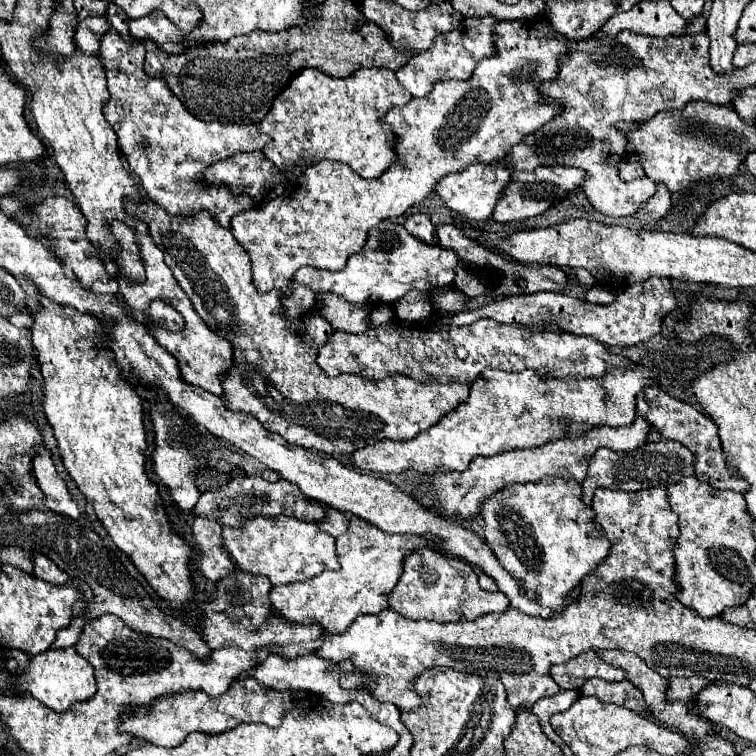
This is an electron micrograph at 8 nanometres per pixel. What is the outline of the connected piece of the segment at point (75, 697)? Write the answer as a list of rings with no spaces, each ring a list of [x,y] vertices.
[[[74,647],[68,649],[48,649],[40,655],[36,655],[30,663],[30,667],[16,677],[16,689],[18,693],[32,693],[38,701],[42,701],[52,711],[66,711],[74,701],[84,701],[96,693],[96,681],[94,681],[94,667],[76,655]]]

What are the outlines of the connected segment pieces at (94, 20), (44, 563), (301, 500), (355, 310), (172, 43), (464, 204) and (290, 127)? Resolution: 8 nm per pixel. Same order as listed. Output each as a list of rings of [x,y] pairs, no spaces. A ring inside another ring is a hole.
[[[92,15],[86,17],[82,23],[78,23],[76,29],[76,47],[80,47],[80,51],[88,53],[88,55],[98,55],[100,49],[100,39],[102,35],[106,35],[110,29],[108,17],[106,15]]]
[[[40,553],[34,555],[34,575],[38,579],[44,579],[44,581],[56,583],[56,585],[64,585],[68,581],[68,575],[64,575],[64,571],[60,571],[60,567],[56,567],[56,563],[52,563],[52,559],[44,559],[44,555],[40,555]]]
[[[240,475],[216,489],[210,489],[202,493],[198,499],[194,511],[200,517],[208,517],[218,521],[220,525],[230,525],[230,527],[240,527],[244,517],[254,517],[254,515],[294,515],[304,521],[320,521],[324,519],[322,503],[316,503],[312,499],[306,499],[292,483],[286,483],[280,479],[278,483],[270,483],[262,479],[260,475]]]
[[[318,295],[318,301],[324,309],[320,313],[332,323],[334,329],[348,333],[362,333],[368,329],[368,313],[372,305],[352,305],[336,295]]]
[[[152,11],[146,17],[130,21],[130,33],[136,39],[156,41],[166,53],[182,53],[184,35],[162,11]]]
[[[476,163],[466,167],[460,173],[452,173],[446,175],[438,185],[436,185],[436,193],[442,197],[442,201],[456,213],[464,215],[470,221],[486,221],[492,217],[492,211],[496,209],[496,203],[500,201],[500,195],[504,193],[504,187],[508,187],[510,183],[510,171],[502,165],[502,163]]]
[[[374,67],[374,69],[358,69],[356,75],[348,79],[334,79],[330,75],[324,75],[320,69],[304,69],[300,71],[290,85],[276,97],[270,113],[260,121],[260,131],[272,137],[272,147],[264,149],[264,155],[288,177],[298,177],[306,167],[310,167],[314,161],[338,161],[350,165],[358,175],[372,179],[380,177],[396,159],[396,151],[392,149],[392,127],[388,127],[382,117],[392,107],[402,107],[408,103],[412,95],[400,87],[394,71],[388,71],[386,67]]]

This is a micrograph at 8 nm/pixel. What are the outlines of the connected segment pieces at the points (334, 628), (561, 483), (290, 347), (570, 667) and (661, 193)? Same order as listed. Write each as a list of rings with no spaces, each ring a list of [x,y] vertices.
[[[350,517],[344,535],[336,537],[336,555],[340,569],[324,571],[304,583],[288,583],[270,591],[272,607],[290,621],[312,625],[318,623],[326,633],[342,633],[364,613],[380,613],[388,609],[388,595],[404,573],[404,559],[430,543],[440,543],[436,535],[386,535],[378,527]]]
[[[544,479],[544,483],[510,485],[510,487],[506,487],[504,491],[496,493],[494,497],[490,497],[490,499],[482,505],[482,517],[484,517],[484,521],[486,521],[486,525],[484,525],[484,537],[486,537],[486,541],[488,541],[488,545],[490,545],[490,549],[494,551],[496,559],[500,561],[500,565],[502,565],[514,579],[518,579],[518,583],[520,583],[524,595],[528,595],[530,599],[538,601],[538,603],[544,605],[544,607],[554,607],[554,611],[556,611],[556,607],[560,607],[560,611],[562,611],[562,609],[566,607],[566,597],[568,597],[568,593],[574,591],[574,589],[580,585],[582,577],[588,575],[588,573],[592,573],[594,567],[608,555],[610,543],[608,543],[606,537],[602,537],[602,531],[600,531],[598,525],[592,521],[592,519],[594,519],[592,513],[594,513],[594,511],[592,511],[588,505],[582,503],[582,485],[576,483],[574,479],[570,479],[570,481],[566,481],[566,479]]]
[[[148,197],[140,201],[124,199],[126,213],[138,217],[148,225],[148,233],[156,247],[164,251],[166,265],[172,269],[178,285],[190,297],[196,313],[204,319],[204,323],[228,339],[234,347],[234,367],[222,381],[226,405],[232,411],[242,411],[254,415],[264,423],[266,429],[282,435],[288,443],[296,443],[304,449],[314,449],[328,455],[352,455],[354,451],[372,445],[380,439],[404,441],[414,439],[420,431],[432,427],[442,415],[456,409],[464,399],[468,399],[466,383],[420,383],[404,375],[392,375],[382,381],[368,381],[356,373],[344,373],[340,377],[328,377],[316,363],[318,345],[306,339],[304,327],[296,325],[282,309],[282,291],[256,291],[250,273],[250,257],[236,243],[236,237],[230,229],[220,227],[208,215],[208,211],[196,211],[192,219],[170,219],[168,211],[158,203],[152,203]]]
[[[596,651],[580,653],[578,657],[562,665],[550,667],[550,675],[560,685],[560,689],[574,689],[574,691],[580,691],[584,681],[590,677],[600,677],[604,681],[624,679],[624,671],[620,671],[620,667],[612,667],[610,663],[604,663],[604,659],[596,655]]]
[[[658,185],[656,187],[656,195],[644,203],[640,207],[640,211],[636,213],[636,217],[644,223],[644,221],[658,221],[660,217],[664,217],[668,213],[668,209],[672,207],[672,193],[664,187],[664,185]]]

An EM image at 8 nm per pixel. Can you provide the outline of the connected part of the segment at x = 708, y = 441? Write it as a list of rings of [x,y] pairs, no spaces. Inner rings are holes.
[[[658,385],[646,387],[638,399],[636,399],[636,407],[638,407],[638,415],[644,417],[644,421],[648,421],[648,425],[652,429],[656,429],[664,439],[674,439],[680,441],[682,445],[690,447],[692,453],[696,453],[698,457],[698,465],[696,465],[696,477],[700,481],[706,481],[708,485],[716,487],[716,489],[732,489],[732,491],[740,491],[744,493],[748,489],[748,483],[744,479],[738,479],[734,475],[730,475],[722,449],[720,449],[720,437],[716,433],[716,423],[712,423],[712,419],[704,413],[700,413],[698,409],[690,407],[688,403],[678,401],[676,397],[666,395]]]

